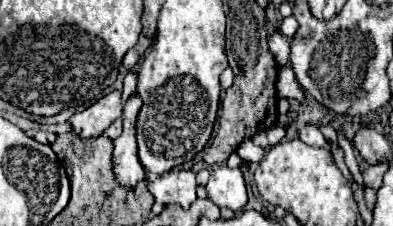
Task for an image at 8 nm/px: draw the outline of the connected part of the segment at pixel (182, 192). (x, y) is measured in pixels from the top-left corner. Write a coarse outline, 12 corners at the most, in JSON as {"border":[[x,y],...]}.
{"border":[[179,167],[149,183],[157,203],[183,209],[197,197],[195,173]]}

